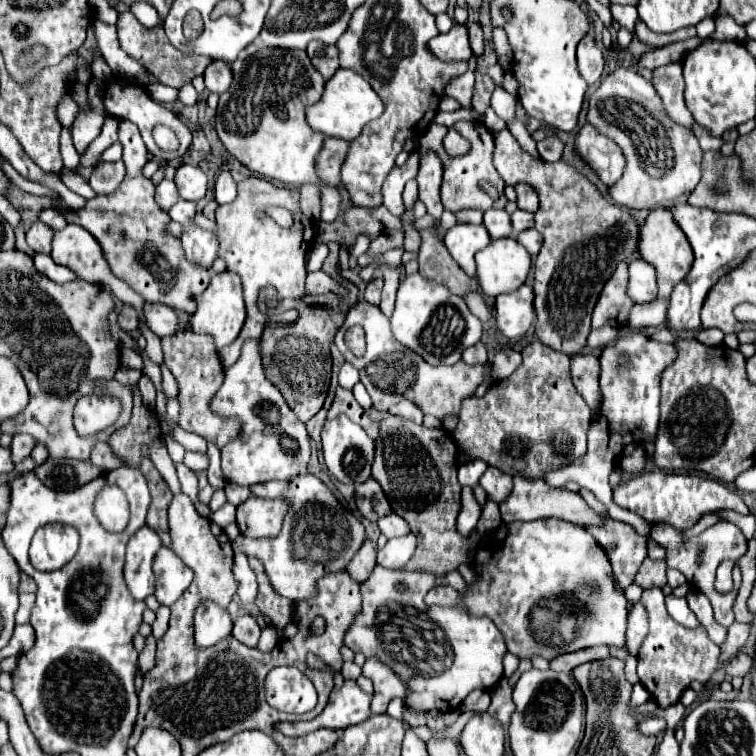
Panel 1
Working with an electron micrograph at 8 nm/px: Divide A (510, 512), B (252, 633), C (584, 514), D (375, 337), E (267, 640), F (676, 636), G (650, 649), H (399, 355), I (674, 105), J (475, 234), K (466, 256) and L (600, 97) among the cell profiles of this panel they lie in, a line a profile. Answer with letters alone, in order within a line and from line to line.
A C
B
D H
E
F G
I
J K
L

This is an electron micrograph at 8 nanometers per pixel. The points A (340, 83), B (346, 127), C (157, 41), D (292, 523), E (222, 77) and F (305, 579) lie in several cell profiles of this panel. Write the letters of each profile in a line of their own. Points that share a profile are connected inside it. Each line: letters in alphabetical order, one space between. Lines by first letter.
A B
C
D F
E

